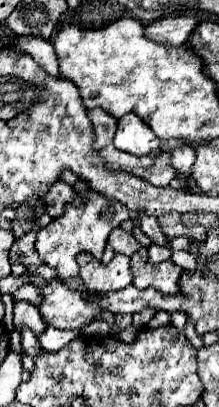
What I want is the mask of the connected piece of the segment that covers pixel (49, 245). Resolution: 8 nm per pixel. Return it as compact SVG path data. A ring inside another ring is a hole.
M88 187L86 195L76 195L68 205L64 215L56 217L48 227L38 231L36 249L42 261L58 271L58 279L76 277L76 255L80 251L92 253L96 259L102 257L106 239L112 229L116 229L124 219L128 219L128 209L122 207L116 199L108 199L102 193Z

